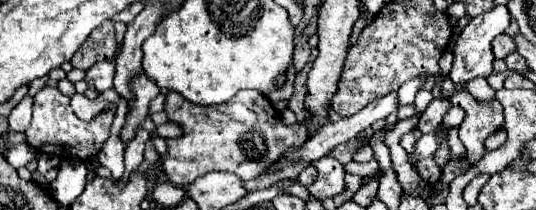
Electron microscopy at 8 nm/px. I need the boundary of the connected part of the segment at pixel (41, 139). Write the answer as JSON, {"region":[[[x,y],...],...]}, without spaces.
{"region":[[[45,86],[41,92],[37,92],[35,102],[33,102],[33,120],[29,124],[29,128],[25,130],[27,136],[27,144],[33,146],[37,152],[43,154],[57,154],[61,160],[63,158],[79,158],[79,160],[87,160],[93,158],[109,140],[111,136],[111,118],[115,116],[115,106],[109,106],[109,110],[99,113],[95,120],[85,122],[81,118],[75,116],[75,112],[71,110],[69,104],[69,96],[61,94],[59,88],[51,88]]]}

